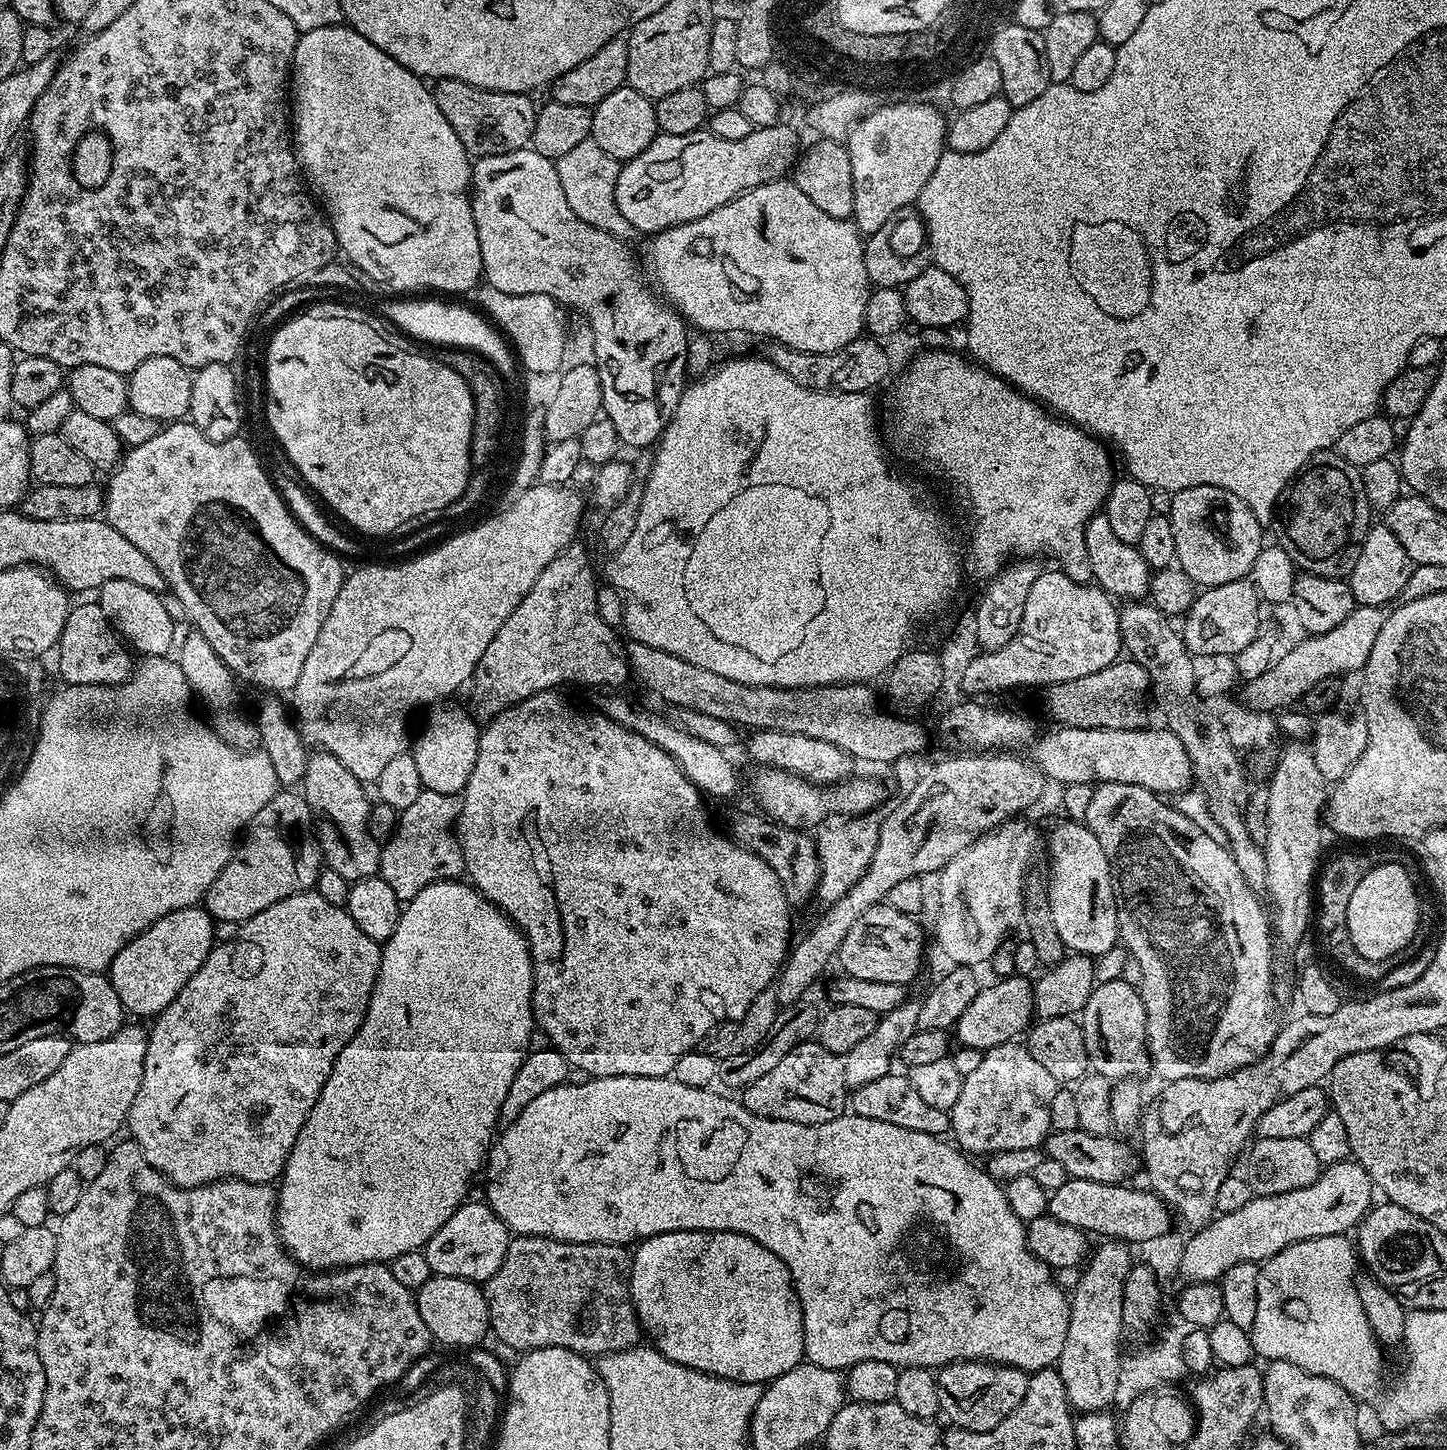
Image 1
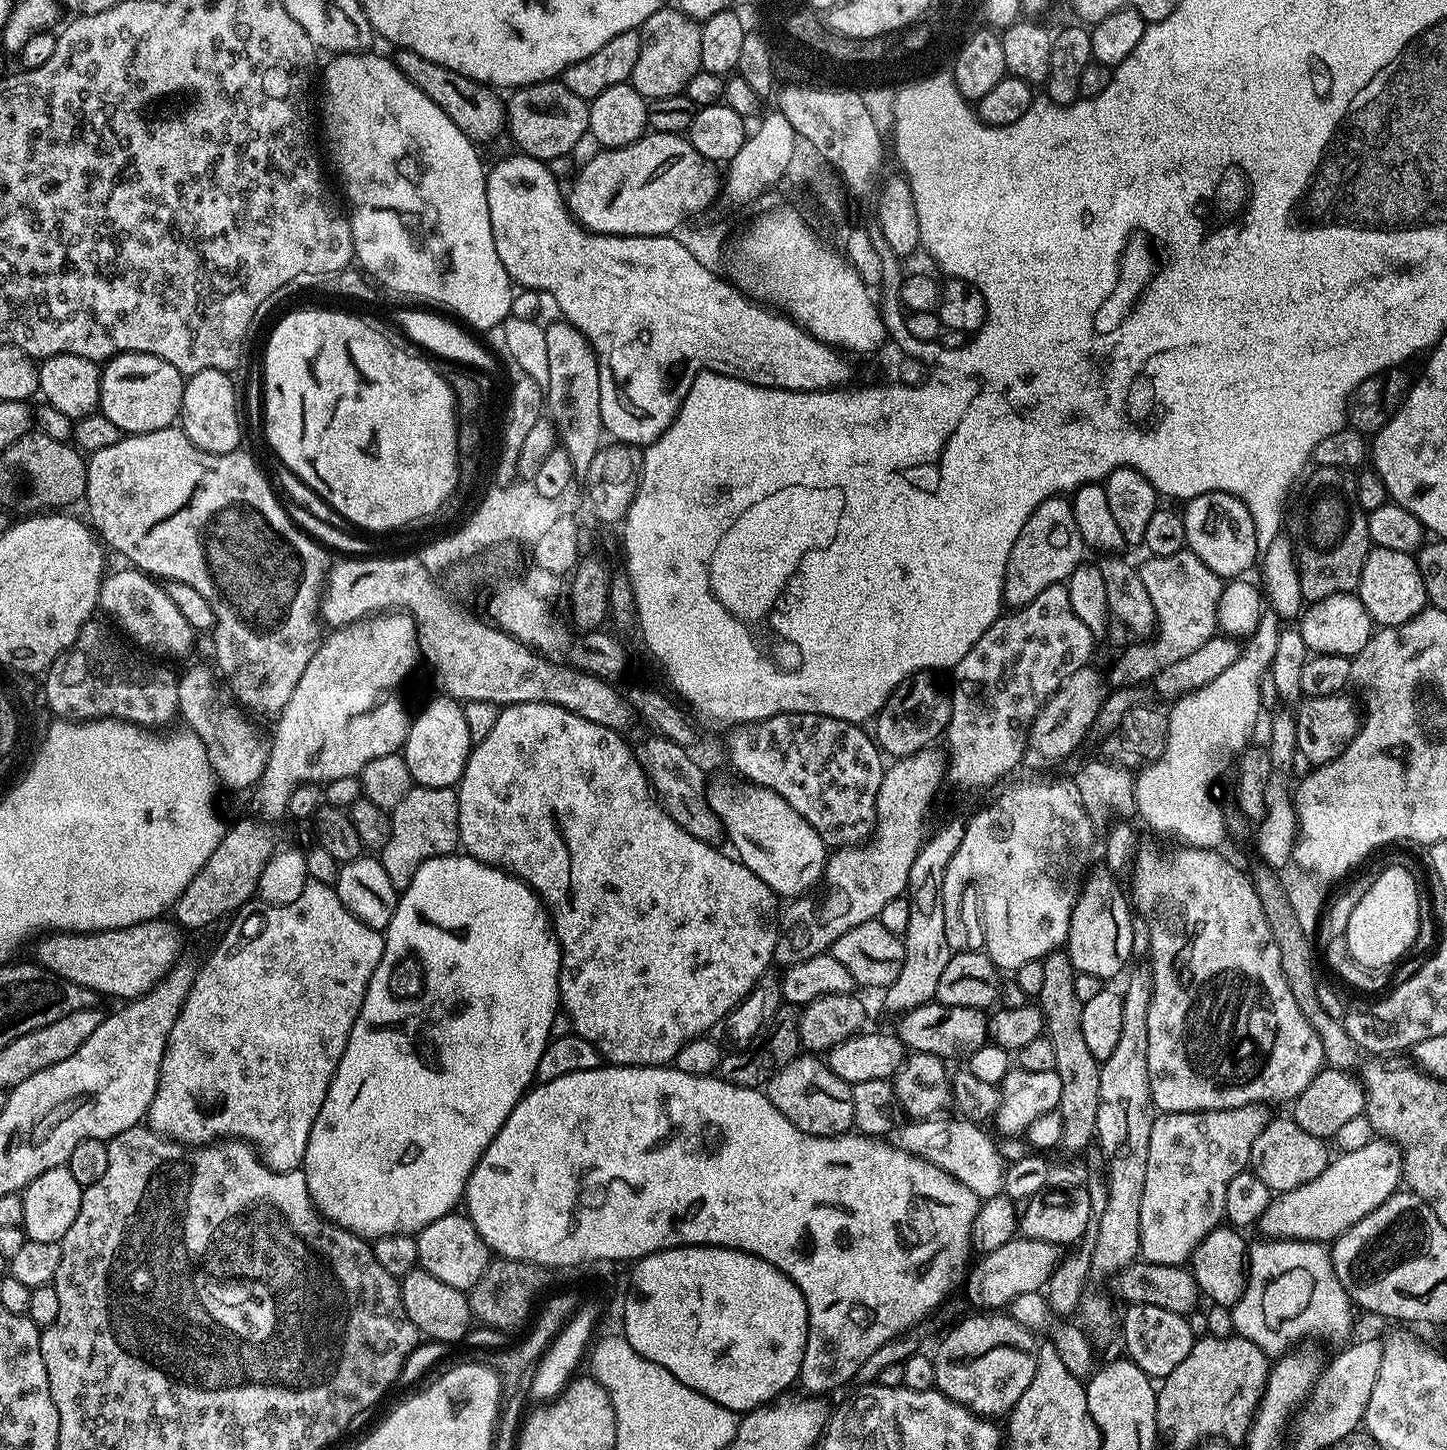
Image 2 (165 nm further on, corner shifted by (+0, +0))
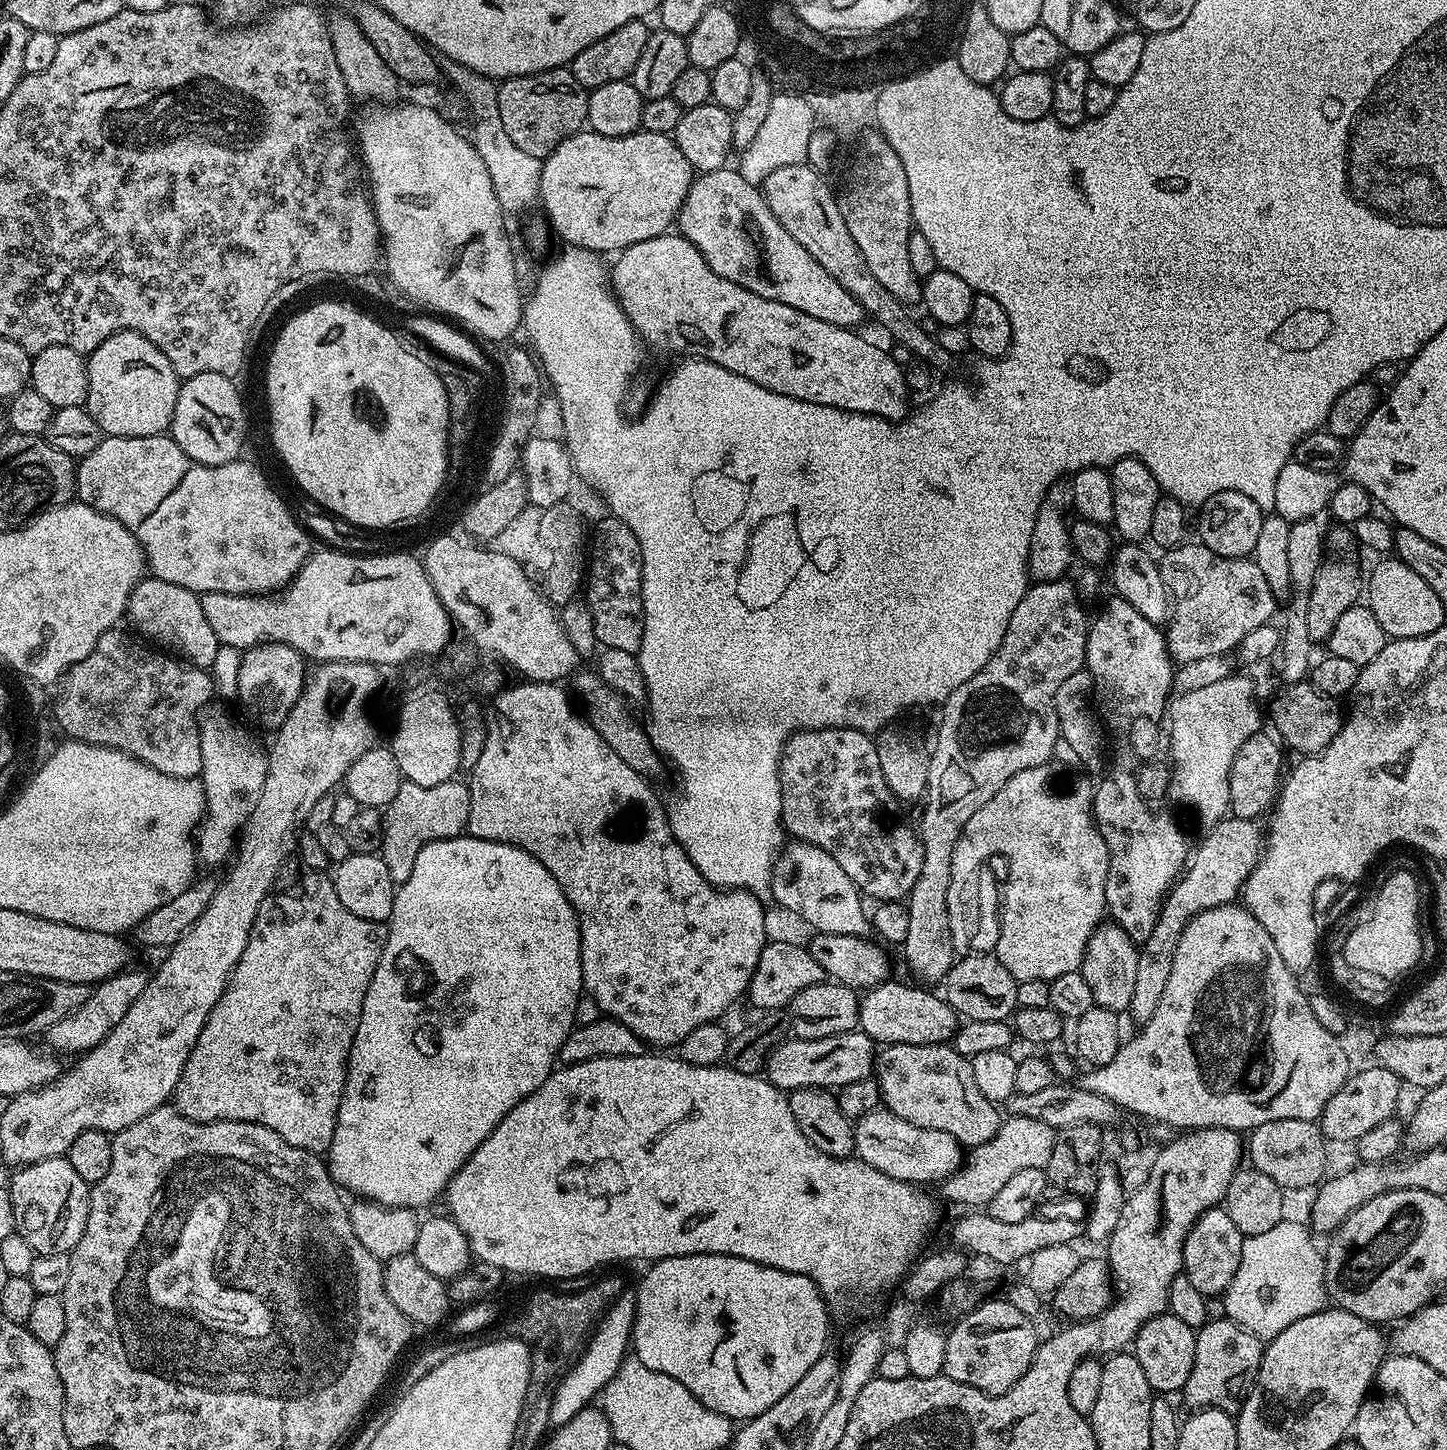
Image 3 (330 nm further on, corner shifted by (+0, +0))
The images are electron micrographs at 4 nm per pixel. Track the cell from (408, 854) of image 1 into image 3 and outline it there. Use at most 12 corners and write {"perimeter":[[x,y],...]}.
{"perimeter":[[401,783],[383,809],[382,855],[393,884],[422,846],[468,827],[470,790]]}

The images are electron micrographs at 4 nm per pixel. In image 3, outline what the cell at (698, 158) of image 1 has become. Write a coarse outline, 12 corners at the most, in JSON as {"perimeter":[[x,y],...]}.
{"perimeter":[[581,130],[543,157],[565,245],[665,235],[693,179],[671,135]]}

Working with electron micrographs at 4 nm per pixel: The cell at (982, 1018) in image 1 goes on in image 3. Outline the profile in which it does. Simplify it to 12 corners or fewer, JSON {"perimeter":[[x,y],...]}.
{"perimeter":[[885,982],[860,996],[877,1045],[948,1044],[958,1013],[924,986]]}

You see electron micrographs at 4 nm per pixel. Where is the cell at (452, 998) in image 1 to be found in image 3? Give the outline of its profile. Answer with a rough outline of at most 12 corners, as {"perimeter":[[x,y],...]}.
{"perimeter":[[422,846],[326,1163],[420,1210],[557,1067],[580,924]]}

